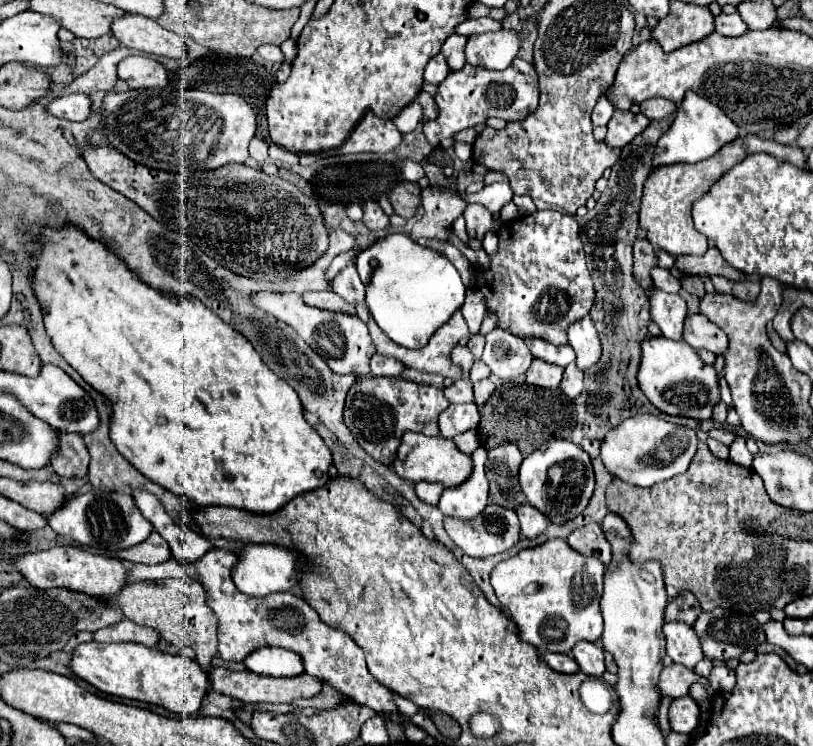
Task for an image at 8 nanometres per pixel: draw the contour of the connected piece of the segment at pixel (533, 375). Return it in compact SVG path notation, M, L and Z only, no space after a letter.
M534 359L528 373L526 373L526 381L534 387L558 389L558 385L562 381L562 373L564 373L564 367L556 367L552 363L544 363L540 359Z

